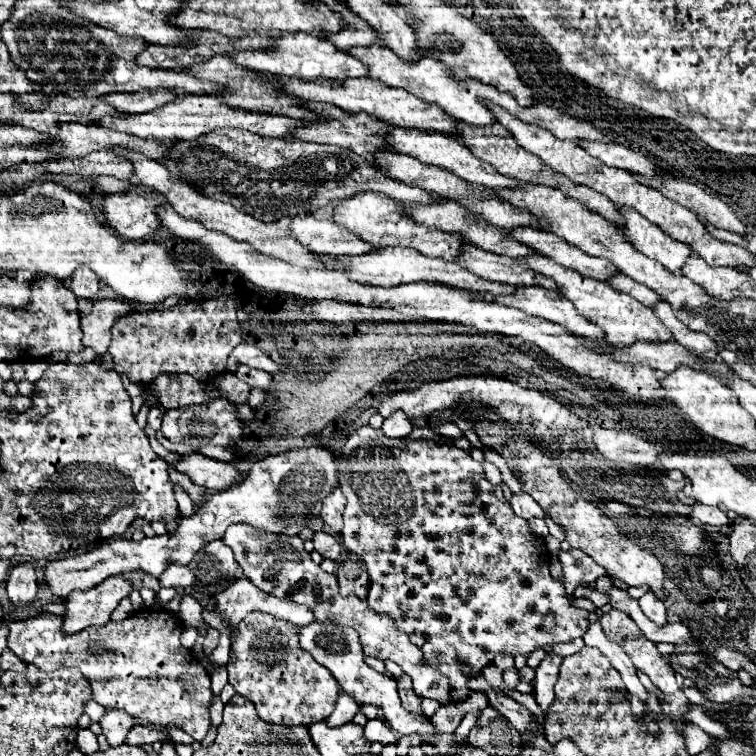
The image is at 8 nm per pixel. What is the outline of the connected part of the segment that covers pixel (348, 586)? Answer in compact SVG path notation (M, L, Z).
M349 557L347 561L337 563L337 579L339 579L339 589L343 597L359 597L365 599L369 591L369 575L365 563L361 563L355 557Z

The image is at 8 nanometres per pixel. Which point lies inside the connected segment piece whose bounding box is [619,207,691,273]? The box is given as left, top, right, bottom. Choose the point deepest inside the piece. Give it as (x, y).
(648, 238)

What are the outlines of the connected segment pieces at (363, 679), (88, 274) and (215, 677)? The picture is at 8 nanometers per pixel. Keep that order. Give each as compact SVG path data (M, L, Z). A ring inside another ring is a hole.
M313 621L309 625L297 625L297 635L299 635L301 649L305 649L317 663L327 667L345 693L353 695L355 701L361 703L361 705L377 705L377 707L381 707L383 715L385 715L385 721L395 731L399 731L403 735L407 735L407 733L423 735L423 739L427 743L433 743L439 749L441 755L449 755L449 753L453 753L453 747L461 745L461 743L457 743L453 739L451 733L449 735L441 735L441 737L433 737L435 729L433 729L433 725L425 717L421 717L417 713L409 713L409 711L405 711L401 707L401 701L399 701L399 695L397 695L397 681L389 679L383 673L377 673L375 669L371 669L365 663L365 655L361 651L361 643L359 643L357 631L353 631L349 627L343 627L343 631L341 631L341 627L335 625L335 623Z
M79 267L73 277L71 277L71 285L69 289L83 299L93 299L99 291L99 279L97 275L93 275L93 271L89 271L89 267Z
M221 665L219 669L215 667L213 673L211 673L211 681L213 681L213 693L219 695L221 689L223 689L223 685L227 683L227 667L225 665Z

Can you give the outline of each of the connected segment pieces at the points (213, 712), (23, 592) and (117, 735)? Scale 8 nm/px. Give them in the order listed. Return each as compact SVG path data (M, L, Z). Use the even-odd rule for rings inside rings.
M213 697L213 703L209 707L209 715L211 715L211 725L217 727L223 717L223 701L219 697Z
M29 563L13 567L7 579L7 595L15 607L29 607L37 595L37 577Z
M121 709L105 711L105 715L99 721L99 725L103 729L103 735L107 737L109 745L121 745L121 743L125 743L125 737L127 737L129 729L135 723L137 723L137 719L133 719L131 715L125 715L125 711L121 711Z

